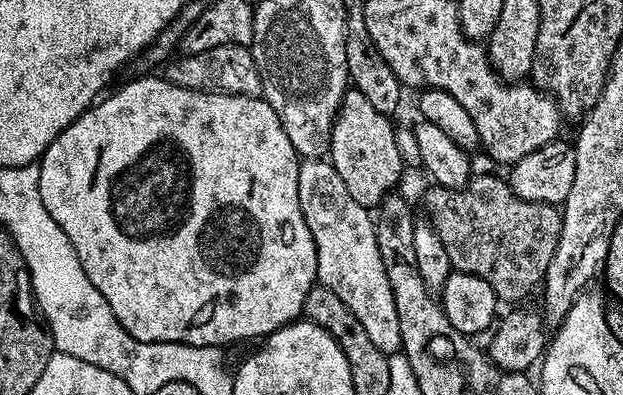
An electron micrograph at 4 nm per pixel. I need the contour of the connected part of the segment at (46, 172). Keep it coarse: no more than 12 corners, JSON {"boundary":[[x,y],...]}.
{"boundary":[[143,75],[44,207],[142,342],[265,338],[318,280],[261,95]]}

